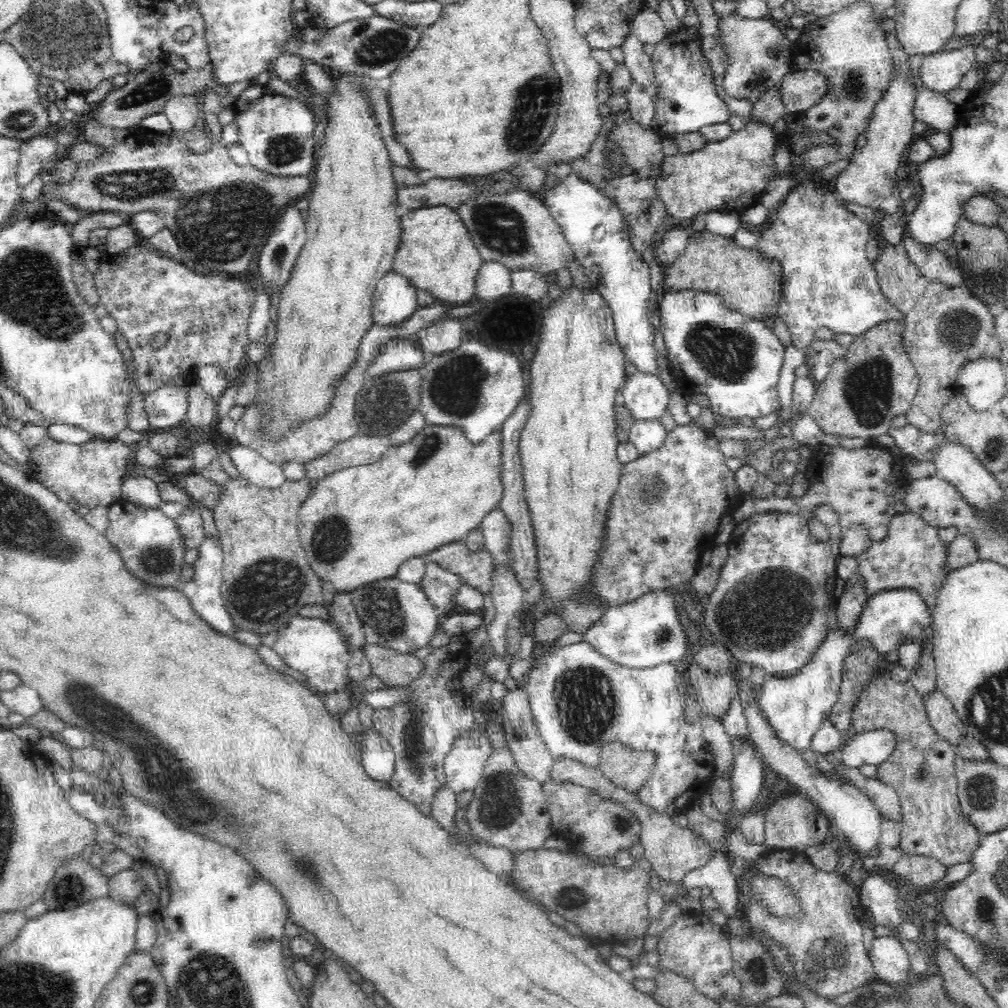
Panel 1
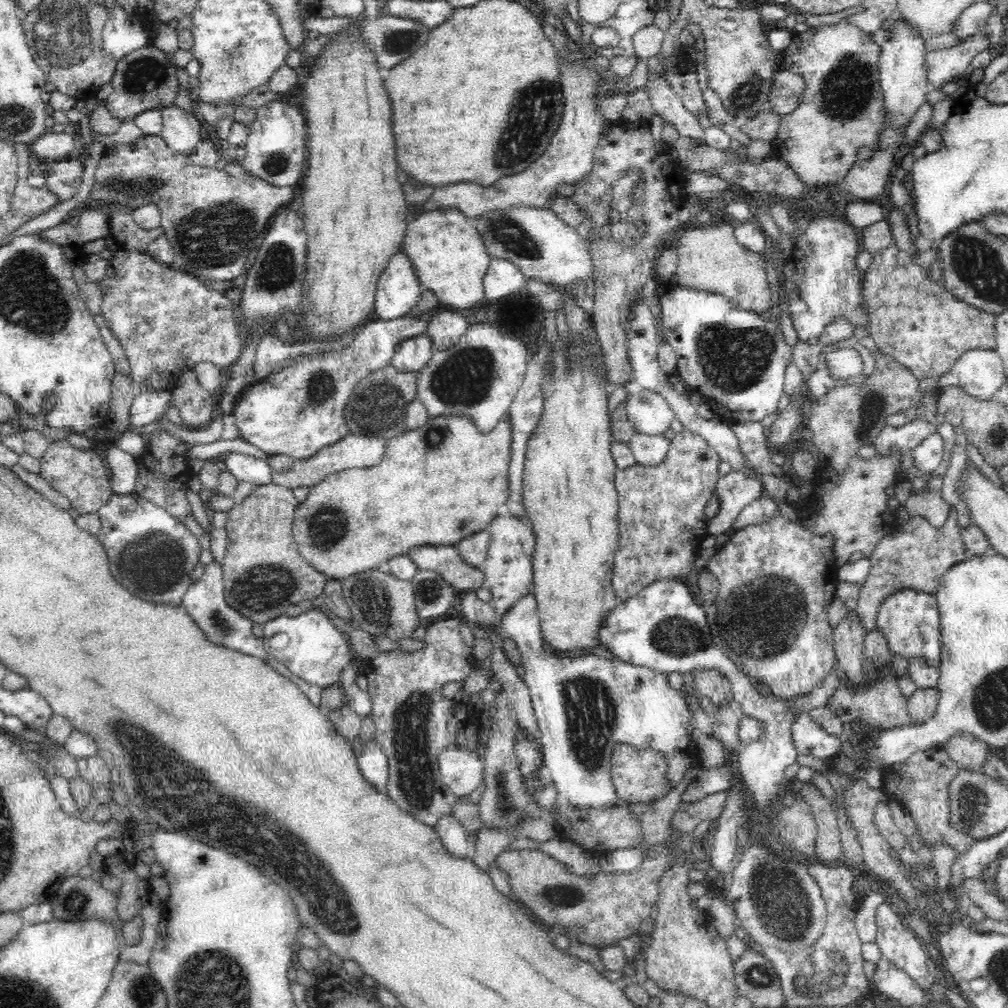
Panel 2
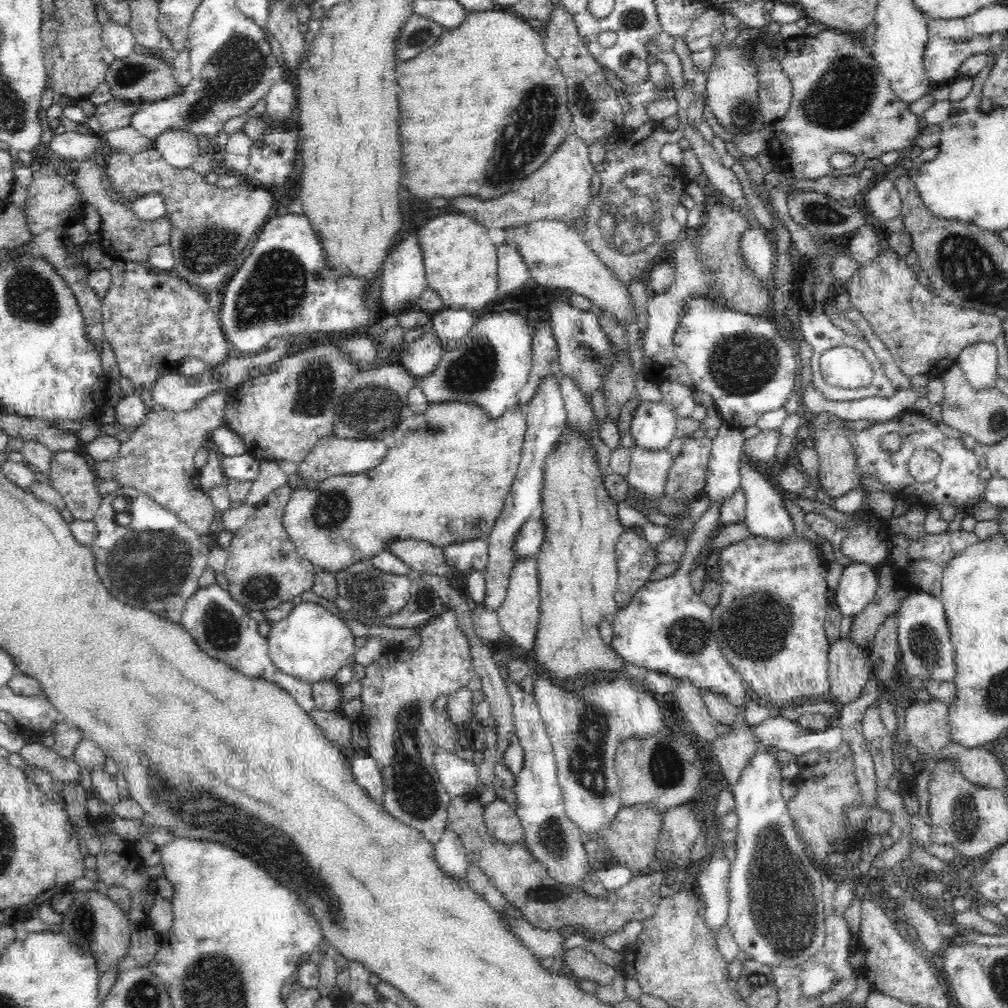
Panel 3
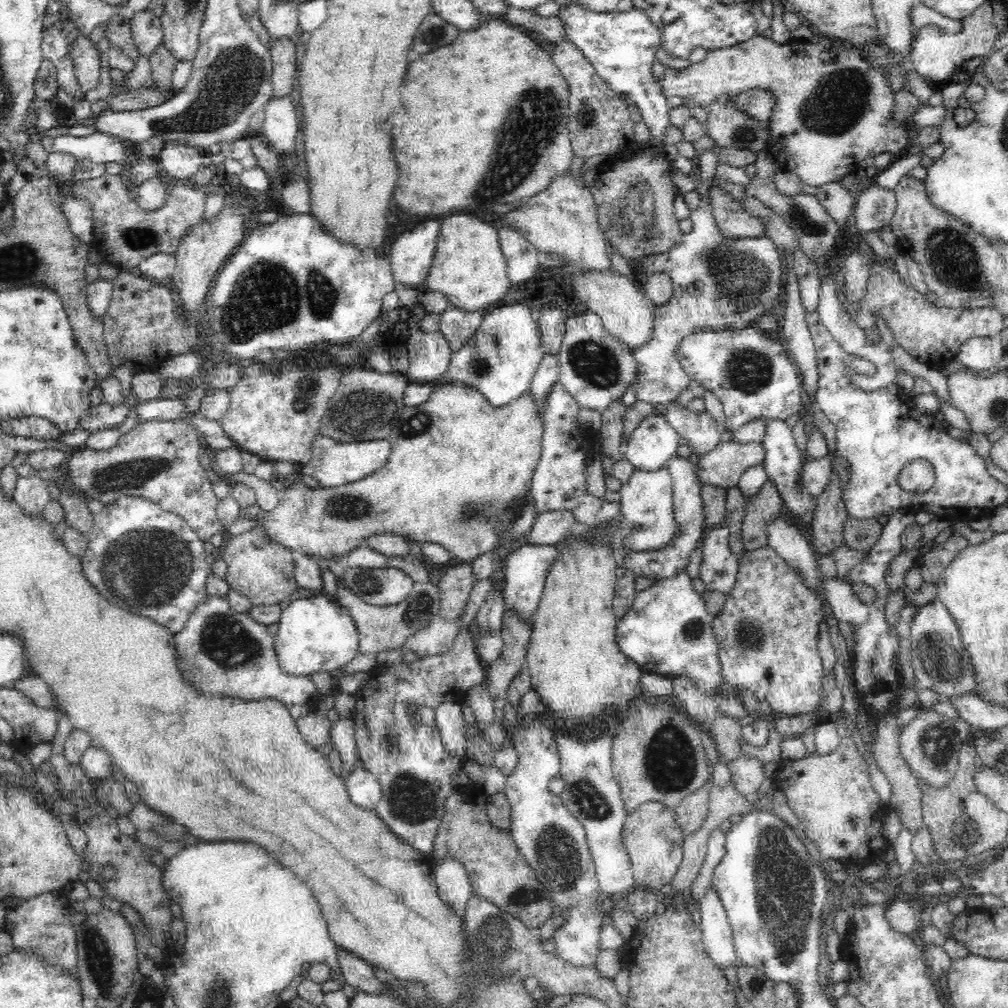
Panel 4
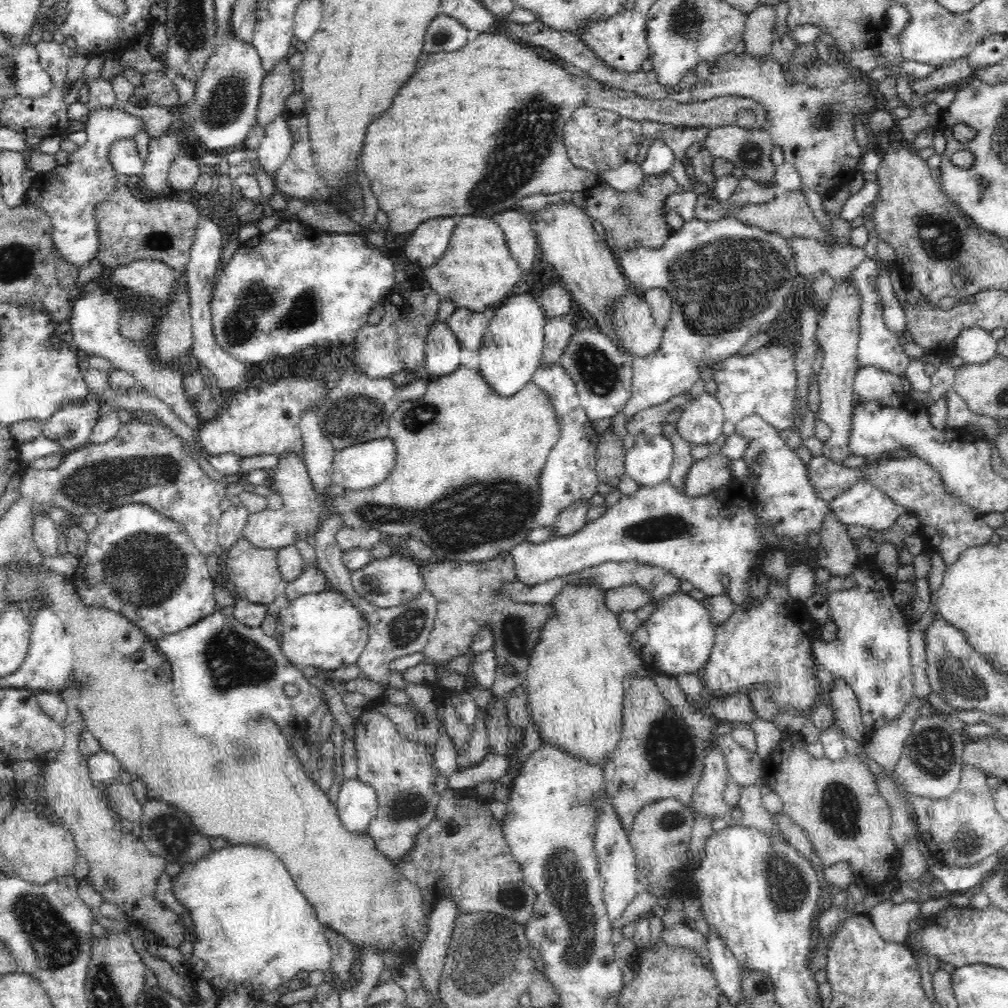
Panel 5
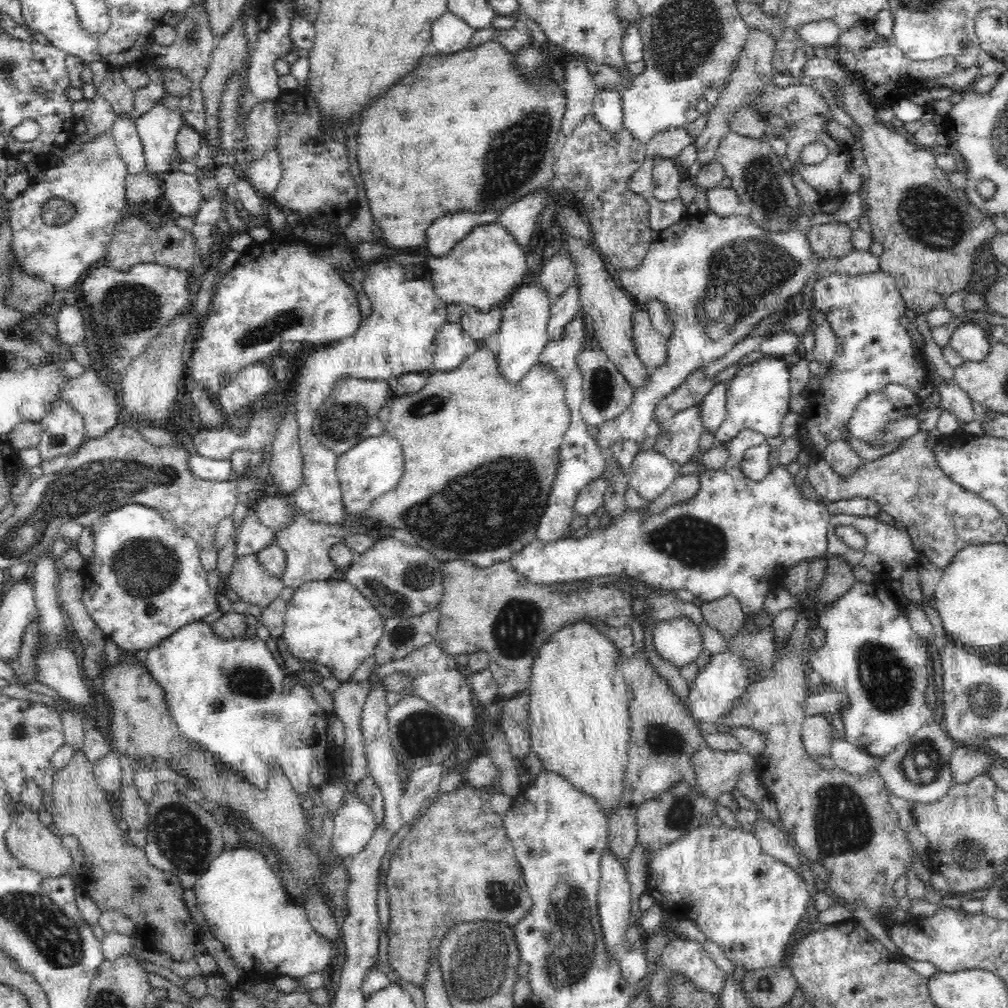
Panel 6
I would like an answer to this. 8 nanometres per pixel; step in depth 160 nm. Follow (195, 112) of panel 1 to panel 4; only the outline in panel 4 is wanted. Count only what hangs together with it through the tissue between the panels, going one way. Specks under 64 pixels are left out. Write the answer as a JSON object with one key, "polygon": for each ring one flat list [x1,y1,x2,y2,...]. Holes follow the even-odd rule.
{"polygon":[[165,141,164,149,156,157,163,174,181,181,189,181,206,163,200,150,181,141]]}

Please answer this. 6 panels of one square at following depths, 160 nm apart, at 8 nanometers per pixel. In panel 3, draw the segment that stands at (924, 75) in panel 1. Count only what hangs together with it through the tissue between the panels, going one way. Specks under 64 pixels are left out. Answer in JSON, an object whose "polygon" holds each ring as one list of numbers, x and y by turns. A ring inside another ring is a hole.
{"polygon":[[976,35,964,41,928,39,923,60,926,78,949,84,959,76,958,68,968,57,993,53,989,35]]}

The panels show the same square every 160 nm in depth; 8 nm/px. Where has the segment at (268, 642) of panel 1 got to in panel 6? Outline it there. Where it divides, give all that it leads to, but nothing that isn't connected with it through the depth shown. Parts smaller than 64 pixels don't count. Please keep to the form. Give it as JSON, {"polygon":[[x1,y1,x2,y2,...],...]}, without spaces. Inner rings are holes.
{"polygon":[[341,573,329,581,304,583,294,591,292,600,286,603,286,606,282,638,288,651,300,661,301,666,309,662,326,666,332,673,332,677,341,683,349,681,367,658,374,655,384,635,385,619,378,613,372,602,369,602]]}

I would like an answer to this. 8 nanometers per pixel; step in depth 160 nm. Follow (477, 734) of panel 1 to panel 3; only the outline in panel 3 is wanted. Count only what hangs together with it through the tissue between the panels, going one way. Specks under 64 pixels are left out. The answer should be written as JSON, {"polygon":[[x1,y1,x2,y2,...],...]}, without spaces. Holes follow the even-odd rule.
{"polygon":[[440,752,433,760,440,782,452,797,472,795,478,786,478,767,454,754]]}

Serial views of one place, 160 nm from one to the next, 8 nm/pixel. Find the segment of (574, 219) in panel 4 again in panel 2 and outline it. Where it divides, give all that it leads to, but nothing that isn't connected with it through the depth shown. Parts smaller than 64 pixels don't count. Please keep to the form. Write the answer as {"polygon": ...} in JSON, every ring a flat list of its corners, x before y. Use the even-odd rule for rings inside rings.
{"polygon":[[560,58,560,80,564,92,564,116,556,133,552,136,546,151,535,162,518,174,508,174,498,178,490,187,462,182,444,188,436,188,428,202,418,206,420,210,440,210,447,207,458,209,469,218,486,214,490,210,500,210,501,207,527,206,528,208,549,208,552,198,558,190,571,190,578,179,584,178,593,170,593,155,597,143,602,138,605,117,598,111,598,82,600,76,584,66,582,60,578,64,568,64,566,58]]}

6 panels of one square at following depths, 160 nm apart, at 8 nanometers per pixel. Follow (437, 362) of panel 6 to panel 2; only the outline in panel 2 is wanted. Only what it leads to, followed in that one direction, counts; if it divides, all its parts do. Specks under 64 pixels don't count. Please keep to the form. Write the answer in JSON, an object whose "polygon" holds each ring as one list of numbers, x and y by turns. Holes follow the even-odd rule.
{"polygon":[[418,335,398,342,389,364,402,372,417,373,428,364,434,350,432,339,428,335]]}

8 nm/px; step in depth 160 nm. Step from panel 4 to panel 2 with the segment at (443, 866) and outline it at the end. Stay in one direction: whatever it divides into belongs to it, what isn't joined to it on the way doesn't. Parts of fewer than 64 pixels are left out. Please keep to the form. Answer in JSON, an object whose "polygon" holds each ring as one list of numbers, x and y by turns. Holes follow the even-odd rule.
{"polygon":[[450,812,442,814,437,819,434,829,439,834,444,848,451,854,460,856,469,856,472,850,468,841,467,830,456,820,456,817]]}

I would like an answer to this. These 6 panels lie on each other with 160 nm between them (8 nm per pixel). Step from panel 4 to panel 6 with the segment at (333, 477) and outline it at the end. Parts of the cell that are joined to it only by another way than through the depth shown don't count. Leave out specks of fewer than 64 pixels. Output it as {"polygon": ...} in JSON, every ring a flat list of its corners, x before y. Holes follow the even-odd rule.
{"polygon":[[382,433,380,436,360,441,338,456,336,472,341,484,341,497,346,516,351,518,360,516,361,511,365,510,373,499,385,491,392,490,400,482,401,475,404,474,403,452,399,440]]}

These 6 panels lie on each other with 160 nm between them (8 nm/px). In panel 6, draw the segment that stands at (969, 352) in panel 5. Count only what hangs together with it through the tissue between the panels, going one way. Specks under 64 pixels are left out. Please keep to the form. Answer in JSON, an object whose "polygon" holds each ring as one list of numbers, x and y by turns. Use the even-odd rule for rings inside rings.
{"polygon":[[977,322,963,323,953,330,949,344,968,363,979,363,987,356,992,344]]}

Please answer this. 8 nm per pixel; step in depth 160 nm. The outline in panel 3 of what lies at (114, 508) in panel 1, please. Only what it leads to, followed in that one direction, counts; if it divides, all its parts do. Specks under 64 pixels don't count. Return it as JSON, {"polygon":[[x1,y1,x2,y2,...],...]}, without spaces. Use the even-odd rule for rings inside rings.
{"polygon":[[116,487,116,490,103,497,93,521,98,529,96,538,90,544,95,555,95,569,98,570,104,586,108,586,110,594,116,594,116,598,120,598,120,602,128,602,128,606,156,610,158,616,181,623,188,598,201,587,198,582,202,572,207,568,209,545,201,542,200,535,176,514,132,487],[118,496,130,500,131,520,127,526,122,526,116,521,116,511,112,502]]}

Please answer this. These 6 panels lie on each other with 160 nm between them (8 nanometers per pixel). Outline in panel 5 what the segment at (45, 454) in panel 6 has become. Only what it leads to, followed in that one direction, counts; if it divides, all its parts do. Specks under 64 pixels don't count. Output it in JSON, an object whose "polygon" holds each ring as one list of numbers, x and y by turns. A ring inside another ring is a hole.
{"polygon":[[89,390,86,402,68,405,54,417,45,420,42,432,50,440,57,440,64,454,84,446,99,420,100,403]]}

